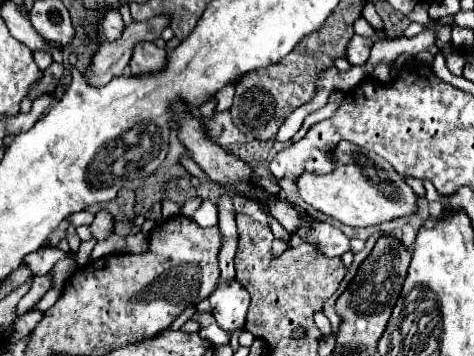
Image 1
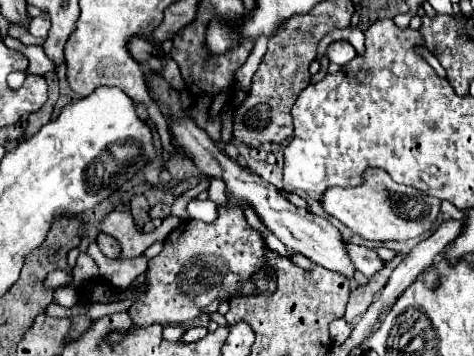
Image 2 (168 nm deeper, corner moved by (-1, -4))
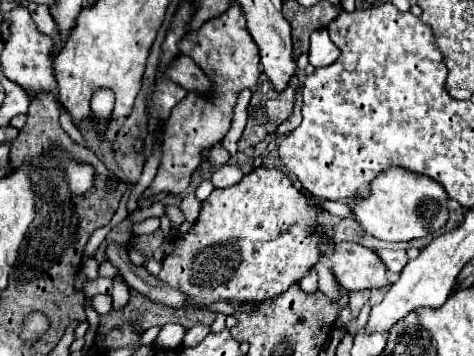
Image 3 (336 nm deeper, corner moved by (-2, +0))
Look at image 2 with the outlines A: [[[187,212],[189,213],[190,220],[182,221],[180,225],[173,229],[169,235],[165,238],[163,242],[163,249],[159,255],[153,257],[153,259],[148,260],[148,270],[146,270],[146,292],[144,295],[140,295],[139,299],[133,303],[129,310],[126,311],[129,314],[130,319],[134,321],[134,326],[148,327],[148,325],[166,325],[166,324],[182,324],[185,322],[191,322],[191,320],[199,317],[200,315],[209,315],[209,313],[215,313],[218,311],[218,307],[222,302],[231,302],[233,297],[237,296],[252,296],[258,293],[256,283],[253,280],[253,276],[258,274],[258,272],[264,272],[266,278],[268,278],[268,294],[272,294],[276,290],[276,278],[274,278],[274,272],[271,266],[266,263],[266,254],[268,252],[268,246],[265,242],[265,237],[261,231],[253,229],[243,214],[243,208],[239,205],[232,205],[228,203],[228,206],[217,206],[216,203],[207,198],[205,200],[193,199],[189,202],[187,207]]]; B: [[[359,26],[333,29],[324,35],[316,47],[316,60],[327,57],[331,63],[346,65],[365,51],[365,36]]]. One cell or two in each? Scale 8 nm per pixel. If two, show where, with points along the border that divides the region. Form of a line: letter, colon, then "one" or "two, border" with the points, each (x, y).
A: two, border (217, 206), (216, 217), (210, 222), (194, 218), (190, 219)
B: two, border (358, 54), (343, 39), (332, 42), (324, 51), (323, 56)

